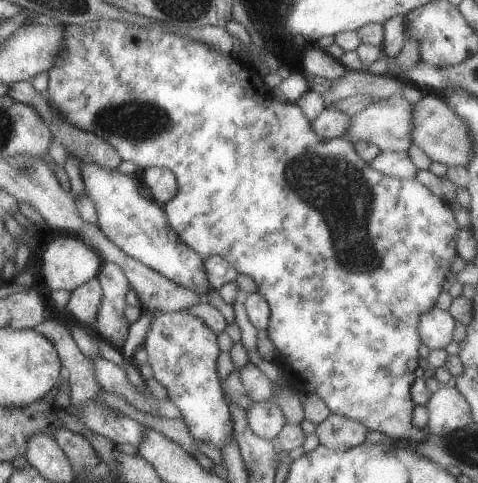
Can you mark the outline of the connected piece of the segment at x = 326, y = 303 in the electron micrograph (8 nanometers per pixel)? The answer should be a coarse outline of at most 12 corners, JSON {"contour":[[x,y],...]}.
{"contour":[[66,25],[45,94],[390,441],[461,227],[248,60]]}

